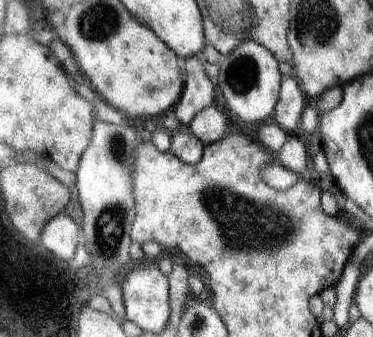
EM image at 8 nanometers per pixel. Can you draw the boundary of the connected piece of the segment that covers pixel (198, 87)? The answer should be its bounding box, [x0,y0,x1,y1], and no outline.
[172,56,214,127]

